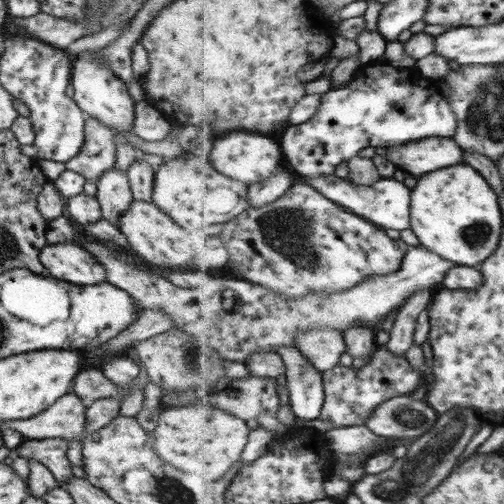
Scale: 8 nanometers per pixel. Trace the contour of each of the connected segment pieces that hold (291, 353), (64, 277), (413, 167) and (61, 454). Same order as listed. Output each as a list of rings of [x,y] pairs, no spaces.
[[[284,346],[278,353],[288,365],[286,376],[294,412],[303,420],[320,419],[326,402],[324,371],[314,365],[296,346]]]
[[[74,241],[46,245],[39,254],[40,262],[53,278],[79,286],[105,282],[104,266]]]
[[[432,137],[432,140],[420,140],[416,144],[390,148],[388,154],[388,158],[400,168],[418,176],[466,163],[465,150],[455,138]]]
[[[60,437],[44,440],[25,438],[13,449],[12,454],[46,465],[58,482],[58,487],[62,487],[73,476],[70,462],[66,458],[68,444],[69,440]]]

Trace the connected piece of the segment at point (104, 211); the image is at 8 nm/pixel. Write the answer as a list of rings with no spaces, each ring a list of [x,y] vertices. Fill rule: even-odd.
[[[115,167],[100,176],[95,197],[99,202],[102,219],[114,226],[118,226],[119,219],[134,201],[125,172],[120,173]]]

